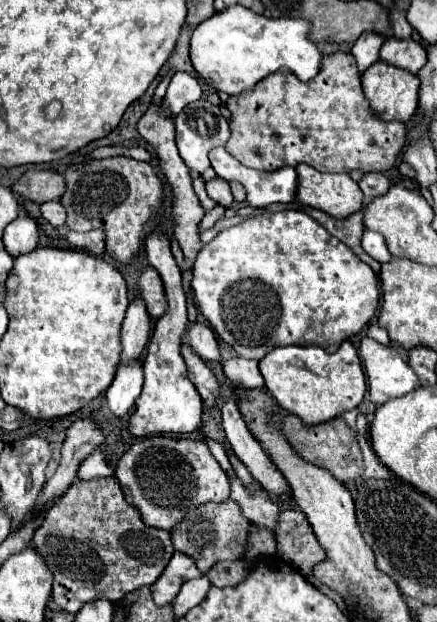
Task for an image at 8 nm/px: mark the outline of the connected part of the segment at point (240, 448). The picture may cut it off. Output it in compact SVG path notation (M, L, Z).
M224 400L220 406L222 416L222 428L226 432L226 438L238 456L238 460L250 470L254 478L262 484L262 488L272 496L290 496L290 486L280 470L272 464L264 448L256 438L252 438L250 430L246 428L242 414L236 406L236 400Z

